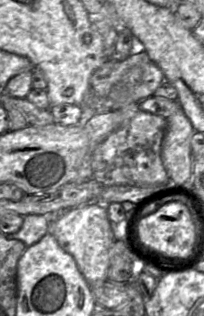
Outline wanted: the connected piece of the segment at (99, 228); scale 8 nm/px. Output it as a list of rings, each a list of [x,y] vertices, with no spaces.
[[[90,202],[88,204],[66,210],[58,216],[50,217],[49,232],[55,237],[61,248],[72,255],[83,277],[91,286],[102,284],[104,281],[108,280],[107,271],[110,264],[110,250],[116,240],[116,227],[121,226],[116,226],[110,222],[106,205],[99,202]]]

